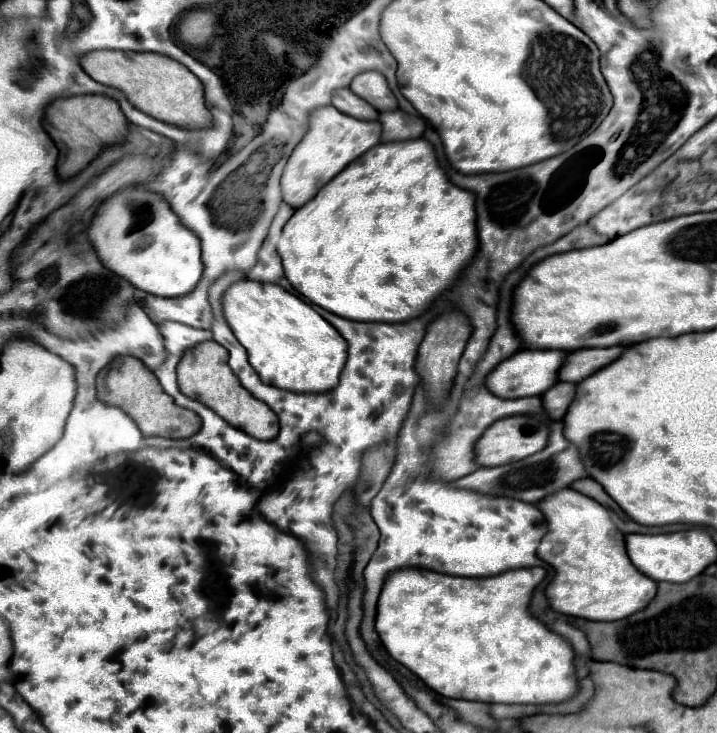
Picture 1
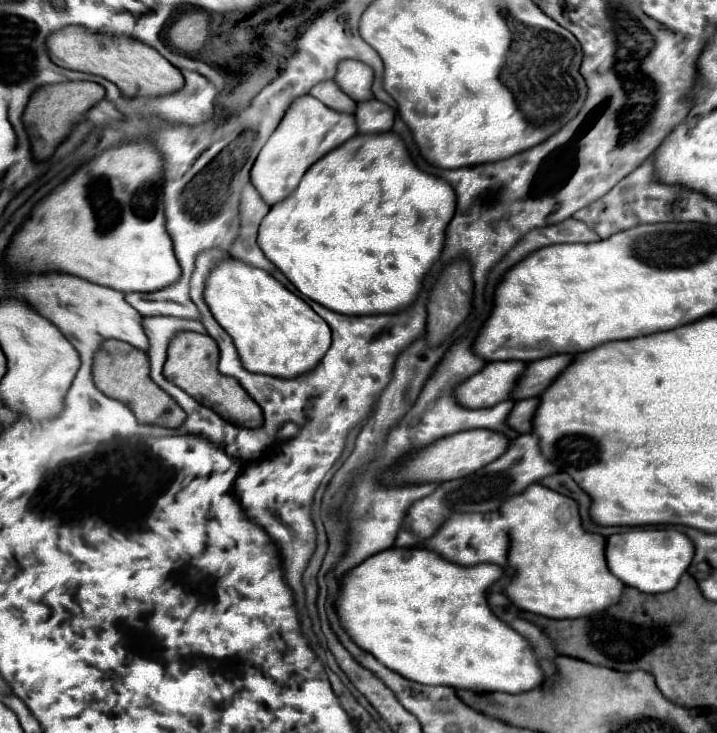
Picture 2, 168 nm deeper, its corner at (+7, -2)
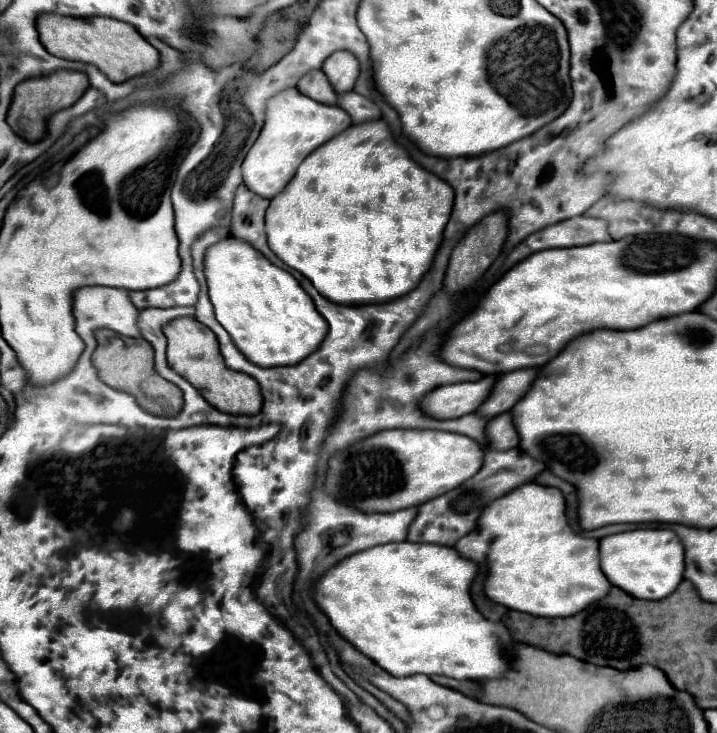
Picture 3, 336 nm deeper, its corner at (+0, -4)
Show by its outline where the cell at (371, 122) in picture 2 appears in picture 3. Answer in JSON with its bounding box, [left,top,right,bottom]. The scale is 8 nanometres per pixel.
[339,92,381,124]

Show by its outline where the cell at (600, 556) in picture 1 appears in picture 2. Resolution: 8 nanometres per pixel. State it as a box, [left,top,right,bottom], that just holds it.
[500,484,626,618]

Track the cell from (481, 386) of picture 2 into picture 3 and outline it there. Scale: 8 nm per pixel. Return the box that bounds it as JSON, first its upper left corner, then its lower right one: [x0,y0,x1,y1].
[419,376,497,420]

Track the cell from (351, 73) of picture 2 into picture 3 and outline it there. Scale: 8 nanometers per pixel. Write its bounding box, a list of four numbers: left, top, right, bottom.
[321,52,359,92]

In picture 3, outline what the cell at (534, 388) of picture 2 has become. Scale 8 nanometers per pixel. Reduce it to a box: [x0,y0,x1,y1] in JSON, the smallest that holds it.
[475,368,537,418]

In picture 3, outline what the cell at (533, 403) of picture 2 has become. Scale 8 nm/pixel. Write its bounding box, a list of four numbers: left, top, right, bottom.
[487,412,519,450]

